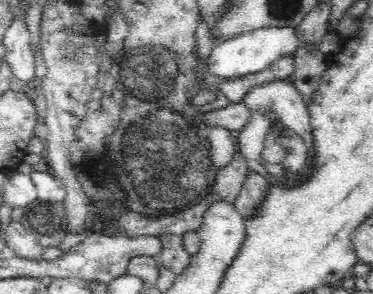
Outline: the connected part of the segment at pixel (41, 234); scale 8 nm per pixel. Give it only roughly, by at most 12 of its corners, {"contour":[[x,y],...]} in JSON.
{"contour":[[37,197],[19,222],[44,247],[67,237],[63,202]]}

